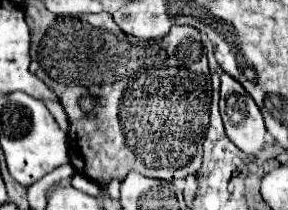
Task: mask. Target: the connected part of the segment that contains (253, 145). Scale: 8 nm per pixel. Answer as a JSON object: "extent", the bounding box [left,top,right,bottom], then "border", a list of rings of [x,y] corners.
{"extent":[221,73,265,155],"border":[[[221,73],[221,117],[229,139],[245,153],[255,155],[263,147],[265,123],[255,101],[231,75]]]}

